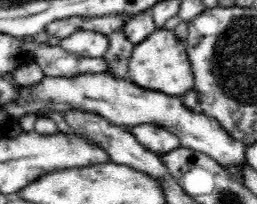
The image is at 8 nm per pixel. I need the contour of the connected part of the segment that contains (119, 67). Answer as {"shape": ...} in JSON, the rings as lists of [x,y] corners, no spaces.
{"shape":[[[114,30],[108,34],[108,50],[104,54],[104,59],[108,61],[108,74],[119,79],[129,80],[128,64],[135,44],[126,38],[123,31]]]}

